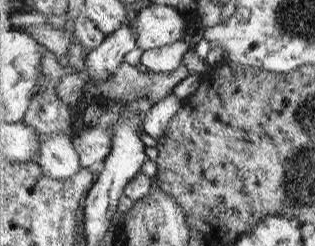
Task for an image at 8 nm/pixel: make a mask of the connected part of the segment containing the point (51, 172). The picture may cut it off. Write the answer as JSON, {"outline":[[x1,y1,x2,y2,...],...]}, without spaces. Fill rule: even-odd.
{"outline":[[49,132,43,138,44,144,36,160,45,174,64,181,76,177,82,170,83,163,76,149,74,137]]}

